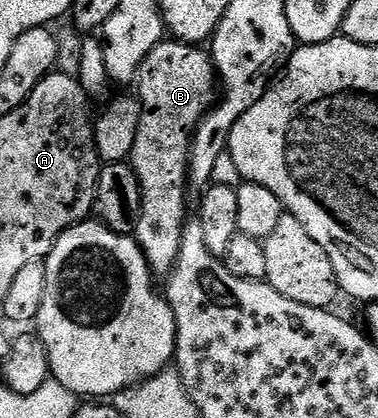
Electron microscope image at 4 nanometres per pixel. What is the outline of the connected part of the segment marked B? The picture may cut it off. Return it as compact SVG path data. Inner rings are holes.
M163 39L144 59L136 78L137 96L142 104L142 118L136 131L135 143L132 145L128 164L134 169L142 188L142 210L136 240L150 265L151 274L169 274L180 255L180 239L185 227L186 193L190 180L190 143L194 130L203 117L214 108L220 93L218 70L214 68L214 59L205 48L188 45L184 41Z

